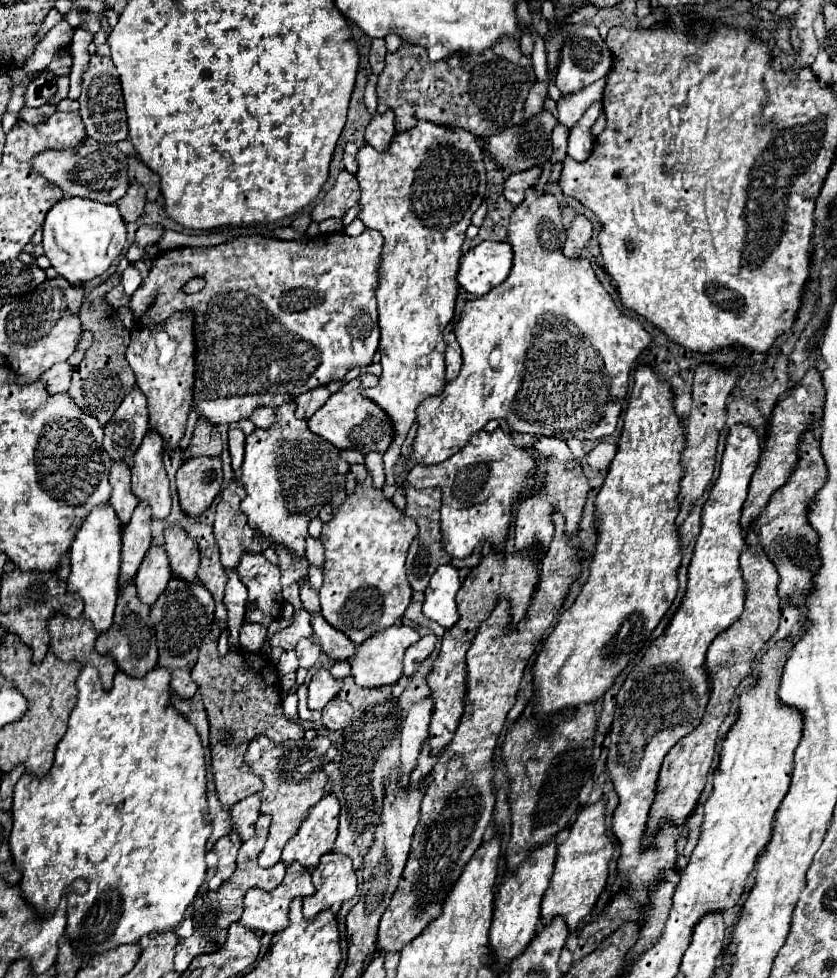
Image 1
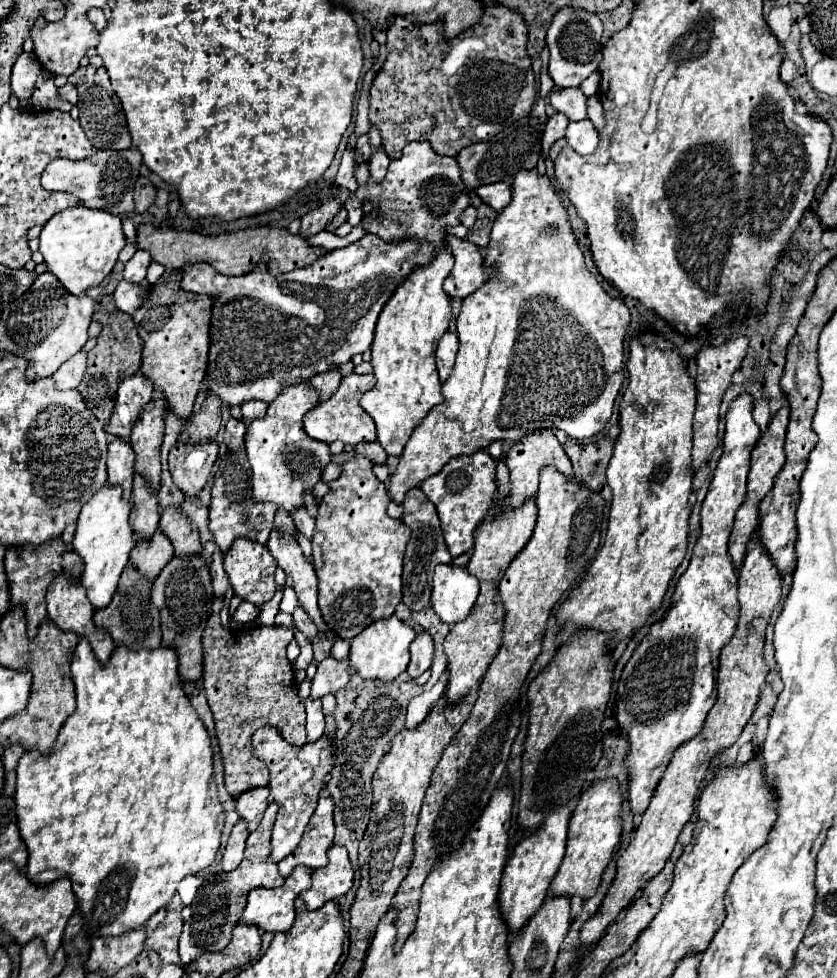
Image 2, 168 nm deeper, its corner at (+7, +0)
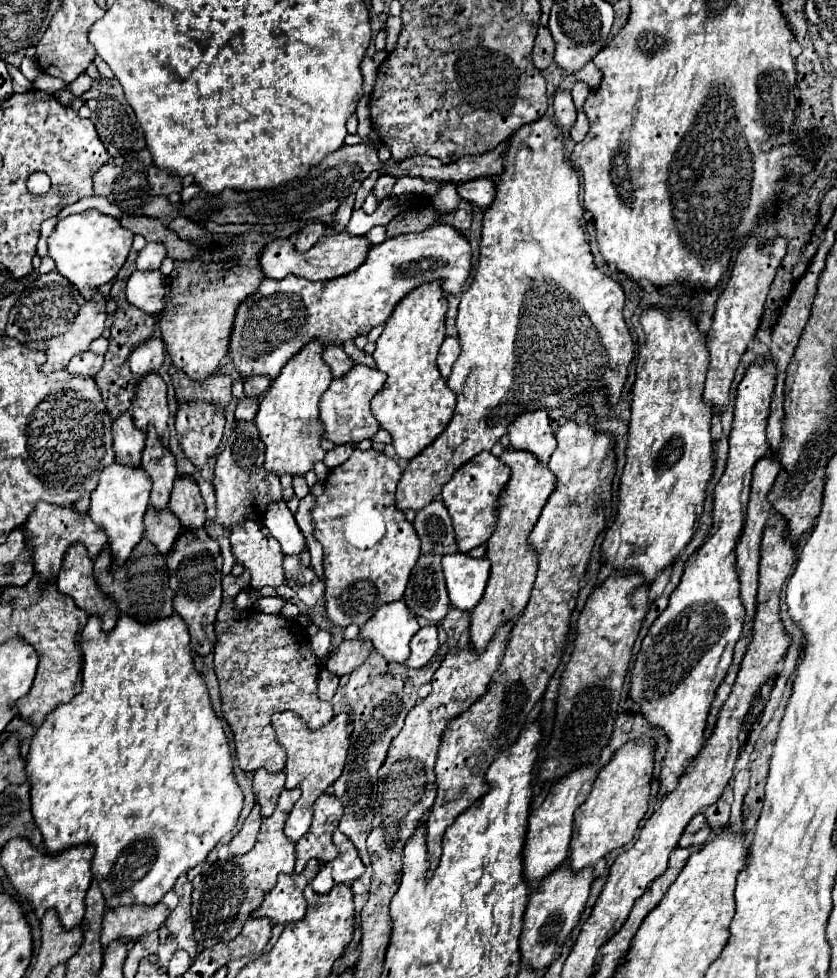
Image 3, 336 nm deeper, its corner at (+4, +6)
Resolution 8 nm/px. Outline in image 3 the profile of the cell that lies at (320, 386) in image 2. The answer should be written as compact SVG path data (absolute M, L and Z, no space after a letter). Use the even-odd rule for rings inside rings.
M331 348L331 352L323 354L323 360L331 368L333 378L345 376L351 370L351 366L353 366L353 360L343 352L343 348Z

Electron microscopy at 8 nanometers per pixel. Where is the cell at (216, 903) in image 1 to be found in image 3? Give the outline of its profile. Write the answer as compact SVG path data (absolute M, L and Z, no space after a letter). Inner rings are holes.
M299 788L297 790L283 790L275 812L263 820L255 848L243 856L231 856L227 860L217 860L209 866L207 874L203 876L203 882L193 890L193 938L197 944L203 944L203 948L211 948L219 942L229 942L233 940L249 914L259 908L263 894L271 890L275 884L277 876L291 874L295 866L295 844L285 838L283 834L283 824L287 820L287 814L291 812L293 804L299 798Z

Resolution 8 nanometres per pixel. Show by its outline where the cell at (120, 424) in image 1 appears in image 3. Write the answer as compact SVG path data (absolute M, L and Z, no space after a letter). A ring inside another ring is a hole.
M153 336L149 342L145 342L143 346L135 348L133 354L129 356L131 374L133 374L135 380L139 382L145 374L157 372L157 370L163 366L163 360L165 360L163 342L159 340L159 336Z

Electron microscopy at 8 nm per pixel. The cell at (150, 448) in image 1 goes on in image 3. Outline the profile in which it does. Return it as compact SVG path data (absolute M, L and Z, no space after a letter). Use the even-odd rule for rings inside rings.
M151 374L145 376L143 382L139 382L139 388L135 392L133 398L133 422L141 432L147 432L149 426L153 426L157 430L159 436L163 436L163 432L167 430L167 418L169 418L169 410L167 410L167 386L161 380L159 374Z

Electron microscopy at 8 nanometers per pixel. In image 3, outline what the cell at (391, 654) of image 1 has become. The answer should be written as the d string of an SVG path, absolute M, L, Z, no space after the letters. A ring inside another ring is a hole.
M403 600L387 604L367 620L359 632L359 640L369 640L373 648L389 662L403 664L409 658L409 642L419 630L415 616Z

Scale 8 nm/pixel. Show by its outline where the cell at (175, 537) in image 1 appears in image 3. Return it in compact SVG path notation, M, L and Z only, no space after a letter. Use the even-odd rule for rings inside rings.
M189 476L175 480L171 500L169 500L169 510L177 516L177 520L185 530L203 528L205 504L197 484Z

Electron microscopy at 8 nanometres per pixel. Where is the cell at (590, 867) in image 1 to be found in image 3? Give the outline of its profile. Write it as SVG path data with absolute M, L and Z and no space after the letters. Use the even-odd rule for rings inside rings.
M639 738L621 746L607 766L601 768L589 798L575 812L569 868L571 872L581 872L593 868L609 852L631 842L641 818L647 812L649 802L649 782L653 772L653 742L649 738Z

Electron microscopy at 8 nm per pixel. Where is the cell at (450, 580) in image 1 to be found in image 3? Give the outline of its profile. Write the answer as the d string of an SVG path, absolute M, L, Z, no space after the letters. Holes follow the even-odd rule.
M455 552L443 556L441 566L451 606L461 612L471 612L483 596L489 578L489 560Z

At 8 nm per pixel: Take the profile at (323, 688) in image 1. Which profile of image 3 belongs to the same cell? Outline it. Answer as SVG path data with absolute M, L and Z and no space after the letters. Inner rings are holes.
M349 640L349 642L341 642L327 658L327 672L335 674L335 676L345 676L351 674L355 668L359 668L369 652L371 652L371 644L361 642L361 640Z

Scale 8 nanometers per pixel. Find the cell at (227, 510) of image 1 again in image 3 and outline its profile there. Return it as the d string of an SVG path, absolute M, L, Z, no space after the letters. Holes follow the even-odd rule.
M237 422L225 448L215 462L215 494L217 494L217 524L231 528L243 524L245 520L261 520L267 512L267 506L273 500L281 500L281 484L277 476L267 476L263 472L265 448L259 440L259 432L253 422Z

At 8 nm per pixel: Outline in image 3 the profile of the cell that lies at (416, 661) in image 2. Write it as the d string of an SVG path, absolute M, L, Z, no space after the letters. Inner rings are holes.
M437 626L421 628L411 640L411 656L407 658L409 668L423 668L437 652Z

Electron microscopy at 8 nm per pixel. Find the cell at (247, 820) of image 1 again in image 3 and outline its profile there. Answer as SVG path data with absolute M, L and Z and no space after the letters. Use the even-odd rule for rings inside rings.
M263 768L255 772L255 776L253 776L253 794L255 794L255 802L261 806L261 816L263 818L273 814L277 798L283 790L283 784L285 784L283 772L269 774L269 772L263 772Z

